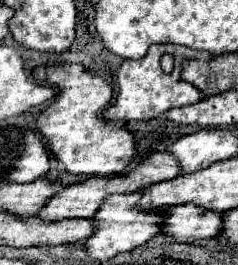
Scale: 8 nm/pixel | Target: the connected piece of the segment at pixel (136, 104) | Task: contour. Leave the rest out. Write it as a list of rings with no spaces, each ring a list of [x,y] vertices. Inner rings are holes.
[[[153,44],[145,58],[125,60],[117,72],[119,96],[117,96],[115,104],[103,112],[105,120],[151,120],[151,118],[157,118],[159,114],[165,114],[167,110],[171,110],[175,106],[187,106],[187,104],[199,102],[203,98],[203,94],[189,82],[181,80],[181,64],[187,58],[211,60],[213,56],[205,50],[193,50],[193,48],[177,46],[177,44]],[[163,54],[175,56],[175,70],[171,74],[165,74],[159,64]]]

